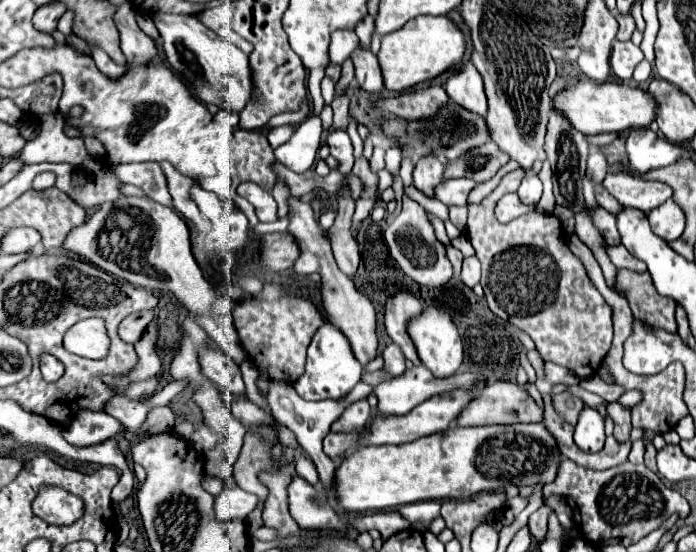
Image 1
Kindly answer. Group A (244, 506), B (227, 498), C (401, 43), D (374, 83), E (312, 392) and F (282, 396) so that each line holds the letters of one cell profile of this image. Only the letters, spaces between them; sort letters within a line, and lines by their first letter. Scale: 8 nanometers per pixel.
A B
C
D
E
F

